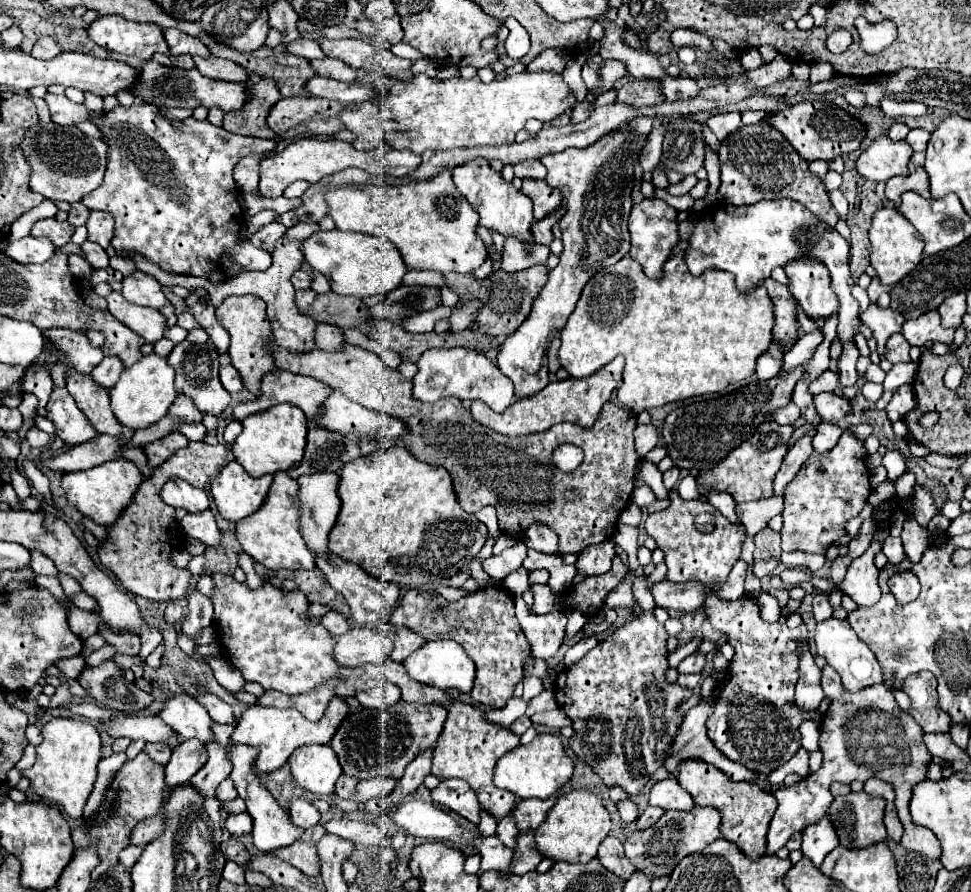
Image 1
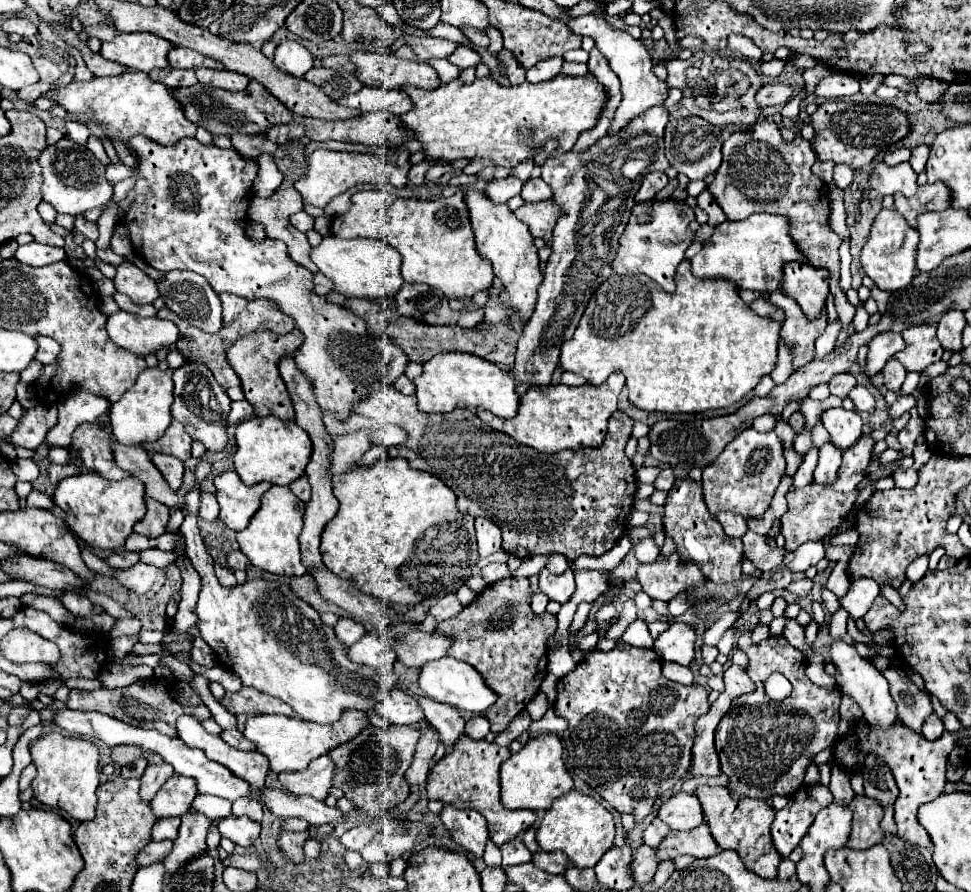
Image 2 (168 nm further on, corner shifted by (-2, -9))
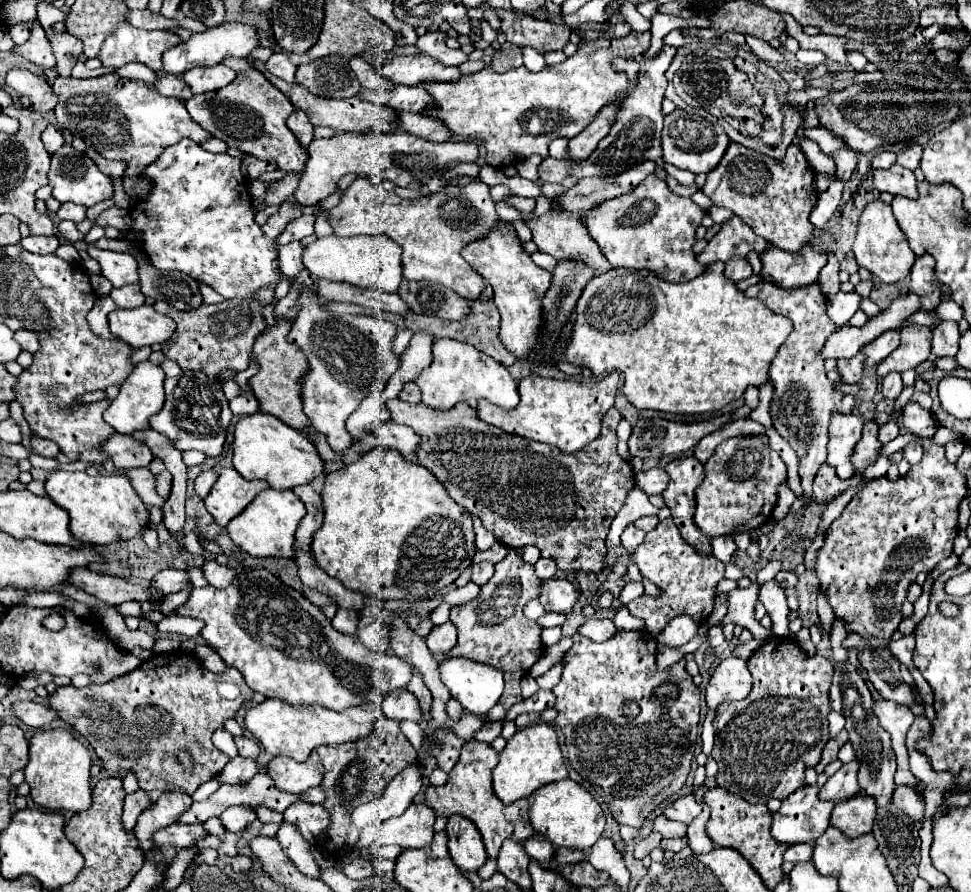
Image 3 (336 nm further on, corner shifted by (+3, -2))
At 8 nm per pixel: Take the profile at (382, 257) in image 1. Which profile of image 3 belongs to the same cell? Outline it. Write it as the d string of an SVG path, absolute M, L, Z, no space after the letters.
M356 235L356 237L320 237L314 243L304 247L304 265L306 269L324 279L344 281L356 287L396 293L402 281L402 263L400 263L402 249L394 243L388 235Z

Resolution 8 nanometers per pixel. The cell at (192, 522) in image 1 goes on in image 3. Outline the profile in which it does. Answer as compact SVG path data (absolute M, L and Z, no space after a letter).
M212 469L200 473L200 475L194 479L194 489L196 489L196 493L198 493L200 499L206 499L206 495L210 493L212 485L216 483L216 479L218 479L218 475L216 475Z

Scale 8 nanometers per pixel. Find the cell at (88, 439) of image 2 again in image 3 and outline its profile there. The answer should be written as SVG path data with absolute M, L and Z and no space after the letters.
M114 433L102 443L102 451L108 455L108 461L112 461L118 471L146 467L152 461L152 451L144 443L134 441L132 435Z

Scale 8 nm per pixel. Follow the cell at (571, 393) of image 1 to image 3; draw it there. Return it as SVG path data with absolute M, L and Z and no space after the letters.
M610 373L596 381L558 381L542 377L524 377L520 381L520 403L512 411L504 411L490 401L478 401L478 415L500 427L506 433L514 433L532 441L558 445L564 455L576 453L584 445L592 443L600 435L600 421L604 413L614 405L618 389L618 373Z

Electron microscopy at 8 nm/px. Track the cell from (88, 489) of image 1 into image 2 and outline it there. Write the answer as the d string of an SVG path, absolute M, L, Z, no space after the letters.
M79 472L59 482L53 502L67 514L65 522L71 532L91 548L101 550L121 548L133 532L133 524L145 516L145 488L135 476L113 482L95 472Z

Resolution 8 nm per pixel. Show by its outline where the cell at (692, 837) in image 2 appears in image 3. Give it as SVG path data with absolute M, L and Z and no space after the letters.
M674 837L674 839L662 839L660 847L662 847L662 849L668 849L668 851L674 851L674 853L678 853L680 849L688 847L688 837Z

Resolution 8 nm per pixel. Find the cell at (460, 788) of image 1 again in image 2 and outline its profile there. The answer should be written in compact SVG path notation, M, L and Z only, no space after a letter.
M445 806L441 812L441 822L449 830L453 842L481 858L485 844L489 840L487 820L475 810L461 810L453 806Z

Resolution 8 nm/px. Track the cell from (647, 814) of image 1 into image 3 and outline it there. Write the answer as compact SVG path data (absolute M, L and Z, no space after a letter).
M658 815L652 821L652 831L658 831L662 837L678 837L678 835L682 837L682 835L686 835L686 825L670 821L664 815Z

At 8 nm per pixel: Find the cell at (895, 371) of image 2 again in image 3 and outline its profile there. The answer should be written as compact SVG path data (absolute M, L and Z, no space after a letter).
M888 373L886 377L882 377L882 395L886 399L896 399L902 391L902 379L900 379L900 373Z

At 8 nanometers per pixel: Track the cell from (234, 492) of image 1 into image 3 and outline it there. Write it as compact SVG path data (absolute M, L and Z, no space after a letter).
M234 467L220 469L218 481L204 499L206 511L218 525L226 527L228 521L242 513L250 505L250 501L266 487L268 483L264 481L246 481Z

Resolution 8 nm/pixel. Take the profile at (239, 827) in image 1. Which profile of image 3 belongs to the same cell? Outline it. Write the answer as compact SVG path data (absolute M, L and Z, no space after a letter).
M228 807L220 815L220 821L226 827L226 831L232 831L232 833L244 831L254 819L256 819L256 813L250 807Z

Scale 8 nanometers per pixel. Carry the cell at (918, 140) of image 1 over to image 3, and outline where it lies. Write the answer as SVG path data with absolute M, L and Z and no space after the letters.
M912 145L908 149L904 149L900 155L898 155L898 165L904 165L906 169L916 169L920 165L920 157L922 157L922 147L920 145Z

